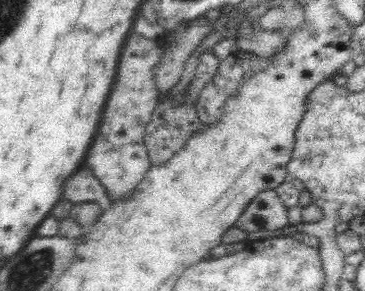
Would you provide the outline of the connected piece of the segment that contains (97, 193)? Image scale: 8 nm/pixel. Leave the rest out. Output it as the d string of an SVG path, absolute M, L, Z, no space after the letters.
M90 169L76 170L64 181L62 199L74 204L95 202L102 208L110 203L106 189Z

